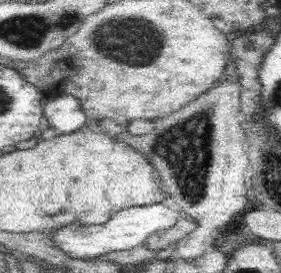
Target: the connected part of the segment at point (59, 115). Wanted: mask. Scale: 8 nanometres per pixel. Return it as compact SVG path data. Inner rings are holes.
M71 94L53 95L42 111L56 134L75 132L86 125L86 115L81 111L79 101Z

